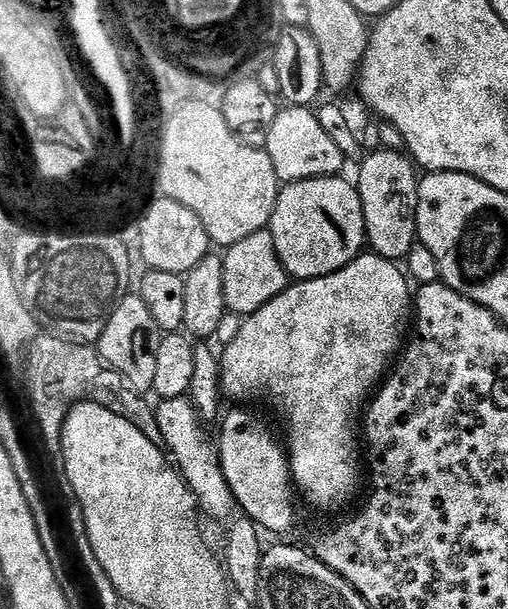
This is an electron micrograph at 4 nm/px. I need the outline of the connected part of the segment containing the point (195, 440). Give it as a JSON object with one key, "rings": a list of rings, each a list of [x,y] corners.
{"rings":[[[188,396],[179,399],[167,399],[156,406],[159,431],[163,431],[164,448],[168,456],[175,462],[182,479],[195,495],[197,508],[209,517],[229,517],[235,513],[235,502],[231,487],[227,487],[227,479],[223,475],[221,460],[212,436],[205,434],[206,426]]]}

